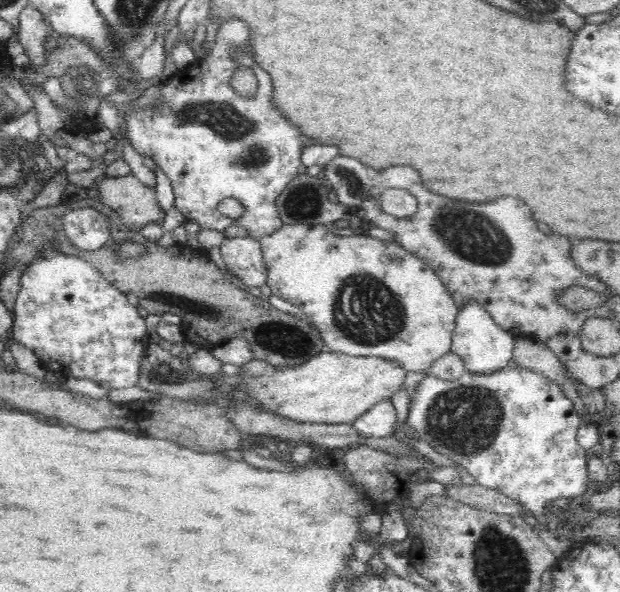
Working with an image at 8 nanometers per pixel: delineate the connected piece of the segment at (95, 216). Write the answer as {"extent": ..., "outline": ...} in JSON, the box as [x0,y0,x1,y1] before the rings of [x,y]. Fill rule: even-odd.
{"extent":[63,207,112,251],"outline":[[[93,207],[69,209],[63,216],[67,238],[84,251],[96,251],[111,245],[112,225],[107,215]]]}

